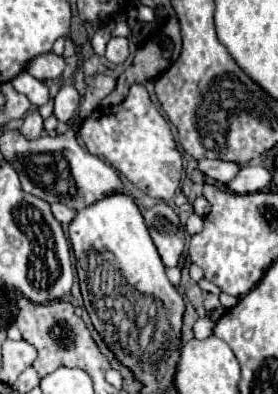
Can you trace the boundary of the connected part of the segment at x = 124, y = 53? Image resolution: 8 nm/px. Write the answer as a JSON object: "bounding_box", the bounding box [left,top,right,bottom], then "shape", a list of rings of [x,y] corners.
{"bounding_box":[106,38,128,64],"shape":[[[110,38],[106,46],[106,58],[112,64],[122,64],[128,58],[128,40],[126,38]]]}

